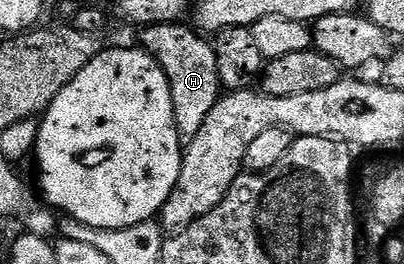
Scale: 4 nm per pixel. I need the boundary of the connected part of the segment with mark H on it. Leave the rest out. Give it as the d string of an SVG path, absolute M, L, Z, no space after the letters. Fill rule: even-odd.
M184 22L155 23L140 32L139 43L161 66L169 79L175 125L180 132L182 144L188 145L193 135L199 133L199 129L203 129L203 121L207 121L207 113L215 109L217 100L223 94L223 88L219 81L219 69L215 65L212 42L198 34L192 26L185 26Z

